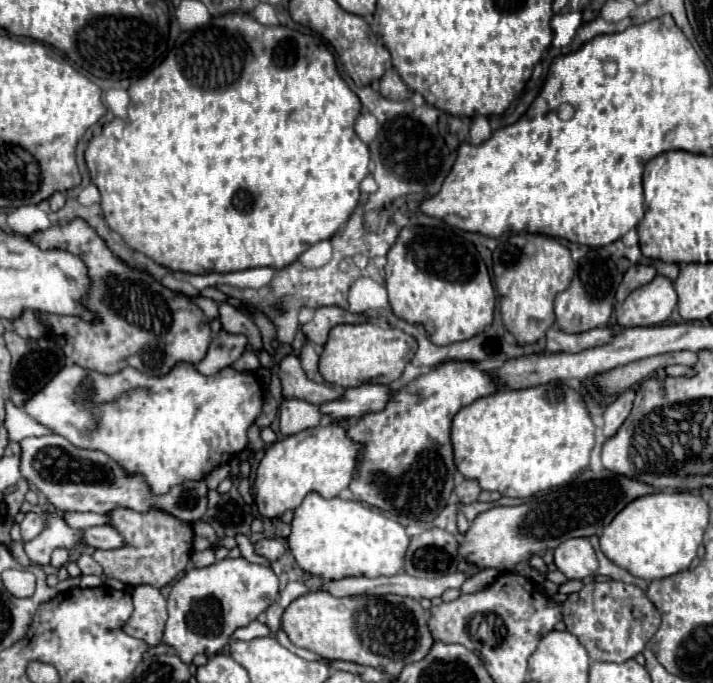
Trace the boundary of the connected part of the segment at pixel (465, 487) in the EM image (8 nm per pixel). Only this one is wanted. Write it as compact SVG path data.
M465 479L463 483L455 485L455 495L459 497L461 503L473 503L473 501L477 501L479 493L481 493L481 487L479 487L479 483L475 479Z

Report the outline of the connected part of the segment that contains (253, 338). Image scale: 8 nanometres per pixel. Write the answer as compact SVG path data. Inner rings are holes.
M221 303L219 305L219 321L223 325L223 329L227 333L243 333L249 337L249 343L253 349L261 349L263 343L261 343L261 335L259 335L259 329L255 327L255 323L239 309L235 309L233 305L229 303Z

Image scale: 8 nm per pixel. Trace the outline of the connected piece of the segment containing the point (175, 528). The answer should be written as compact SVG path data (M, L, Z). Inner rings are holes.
M117 507L107 515L107 525L117 529L123 537L123 547L119 549L93 551L93 559L103 567L103 573L107 577L119 579L125 585L151 585L155 589L161 589L173 583L185 571L193 553L191 523L183 523L181 519L175 519L175 515L167 515L167 511L159 511L157 507L151 507L151 511L145 513ZM131 539L137 539L135 545L131 545Z

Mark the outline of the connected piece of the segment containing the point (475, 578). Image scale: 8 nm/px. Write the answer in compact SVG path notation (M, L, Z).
M481 569L475 575L471 575L463 585L461 585L461 593L475 593L481 591L483 587L487 587L493 579L497 577L495 569Z

